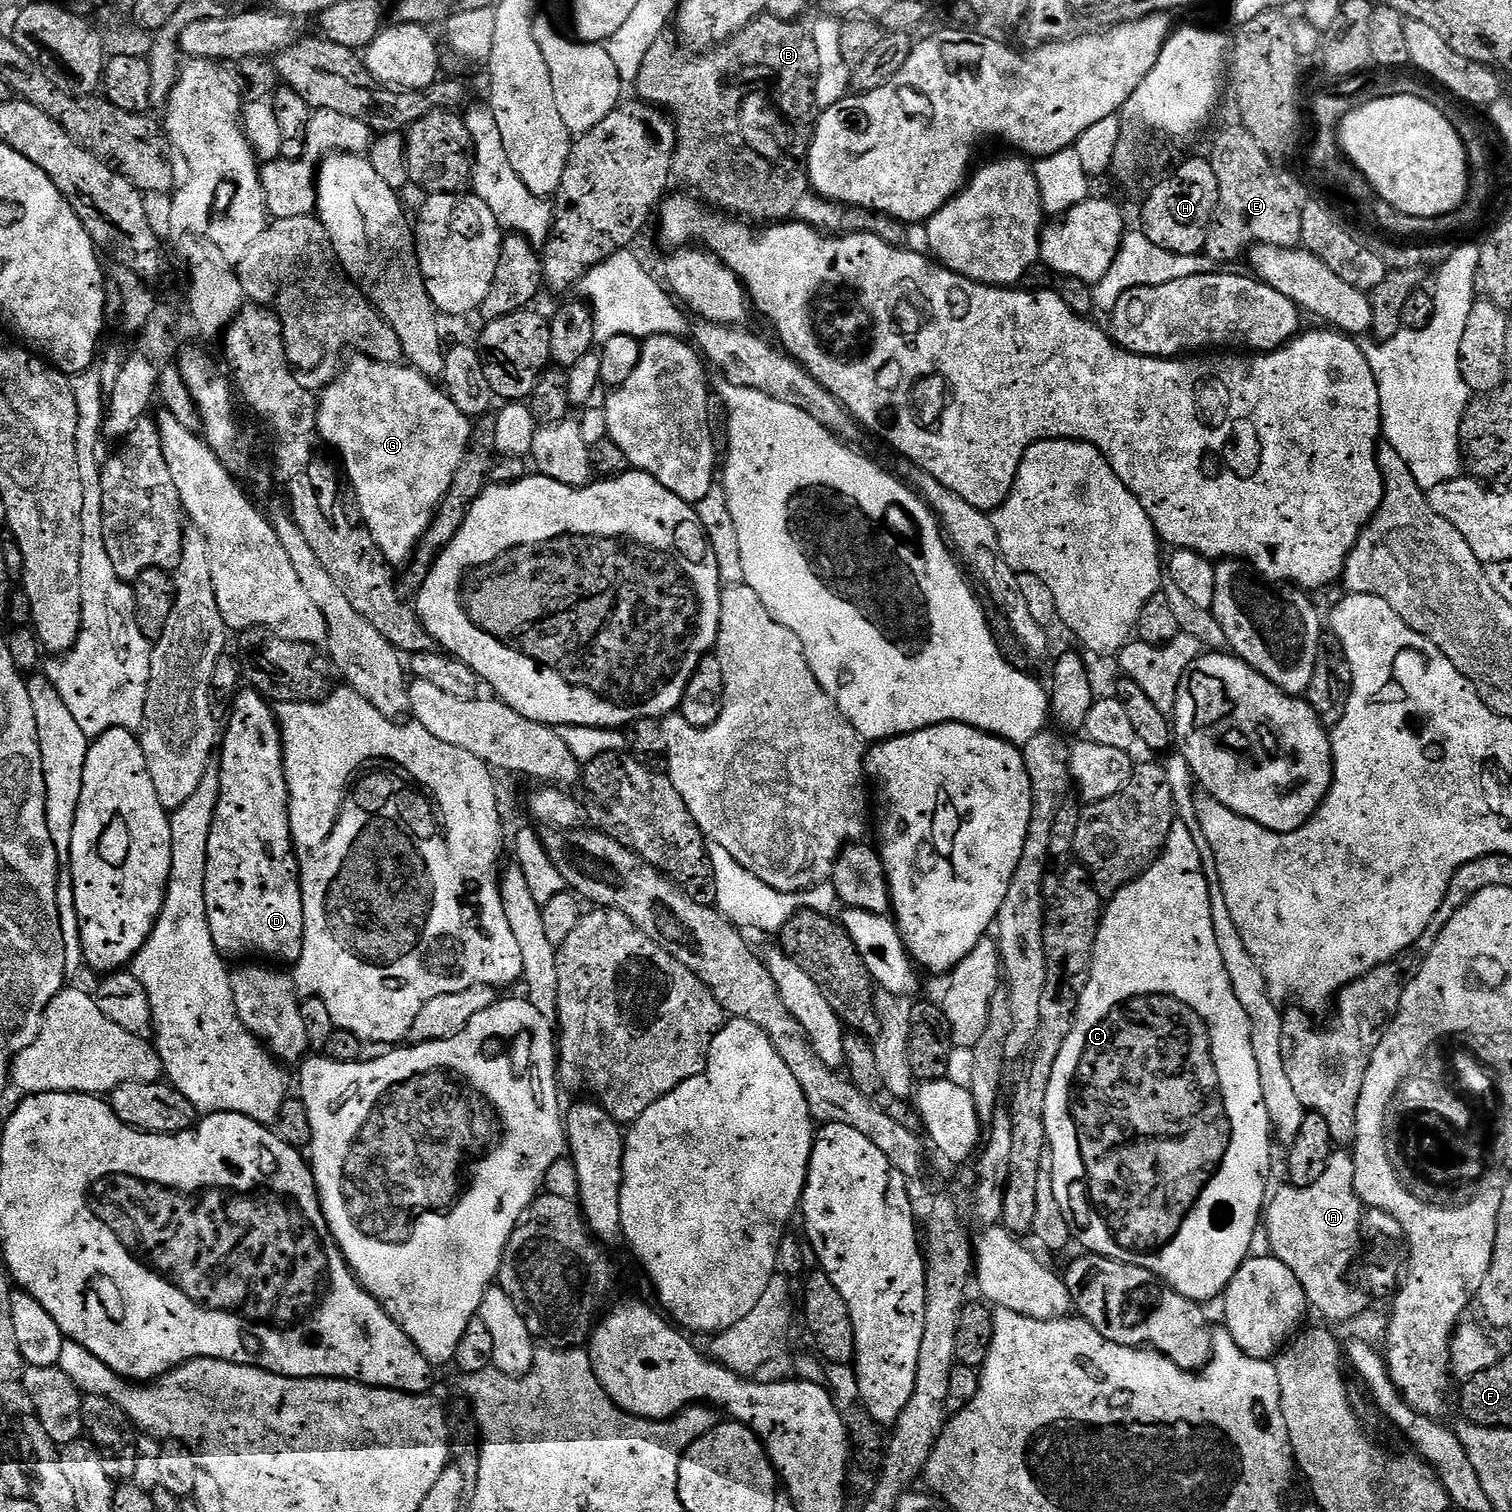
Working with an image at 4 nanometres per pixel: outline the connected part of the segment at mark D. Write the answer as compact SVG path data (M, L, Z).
M255 690L241 691L239 695L231 701L230 717L227 719L226 725L228 729L223 729L222 743L219 745L221 752L221 788L220 797L218 798L216 812L213 814L212 827L209 830L209 852L208 861L206 862L206 880L205 880L205 904L206 918L210 922L210 938L214 938L214 946L217 952L225 958L231 956L265 956L265 961L276 962L272 960L281 960L282 963L288 964L284 966L295 965L296 959L302 954L302 942L304 941L304 911L302 910L302 890L300 889L300 863L296 861L296 848L292 844L292 827L290 826L290 814L288 813L288 783L286 782L286 774L284 773L284 741L280 738L280 721L277 713L274 711L273 705L265 700L259 692Z

